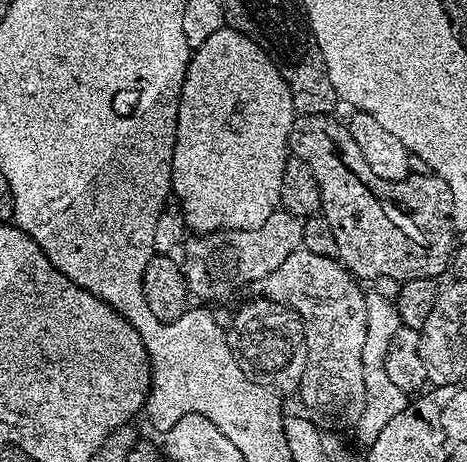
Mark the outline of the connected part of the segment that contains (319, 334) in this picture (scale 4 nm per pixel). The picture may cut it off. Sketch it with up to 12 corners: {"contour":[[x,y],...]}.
{"contour":[[303,246],[261,280],[304,321],[303,411],[355,429],[365,289]]}

